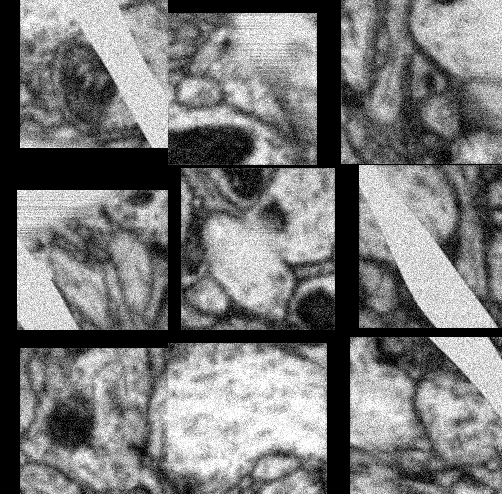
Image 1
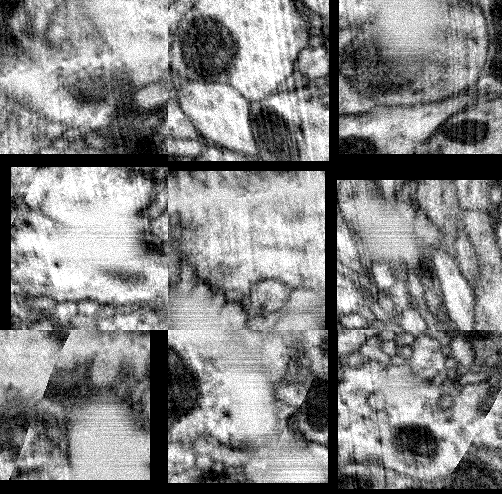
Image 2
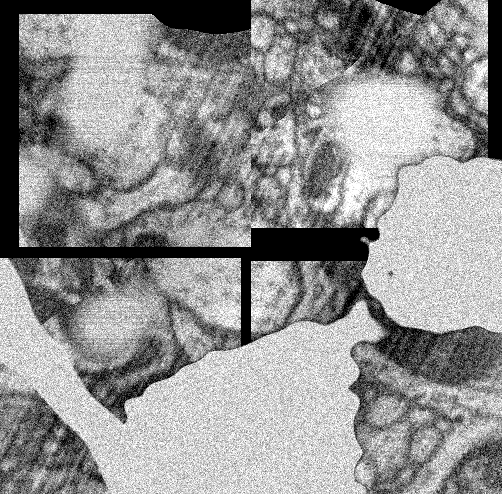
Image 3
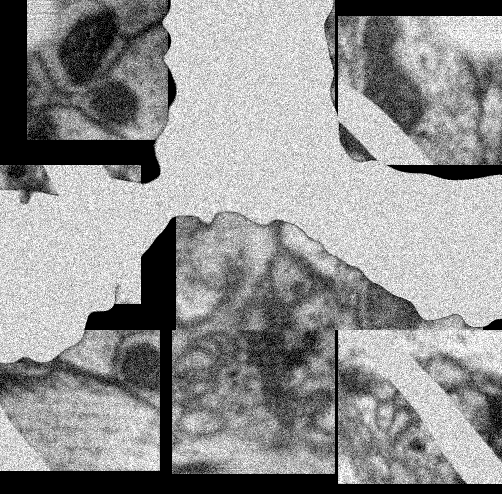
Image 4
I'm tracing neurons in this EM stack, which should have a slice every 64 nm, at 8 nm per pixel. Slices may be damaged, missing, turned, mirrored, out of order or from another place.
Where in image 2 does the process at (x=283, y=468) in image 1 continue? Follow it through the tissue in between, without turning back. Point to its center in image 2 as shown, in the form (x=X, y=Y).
(x=269, y=296)

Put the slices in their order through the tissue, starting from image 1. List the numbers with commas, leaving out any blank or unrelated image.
1, 4, 2, 3

